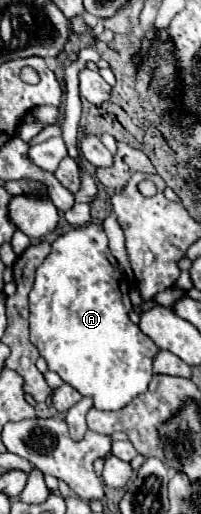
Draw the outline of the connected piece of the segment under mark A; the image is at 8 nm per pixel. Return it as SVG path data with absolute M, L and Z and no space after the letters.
M91 222L81 228L73 228L53 242L49 256L37 268L35 284L29 292L31 342L47 360L49 370L57 372L63 382L71 384L79 394L91 396L99 410L119 410L137 394L145 392L153 376L151 362L159 350L155 342L131 322L123 300L123 292L129 290L129 286L109 256L109 242L101 224Z

